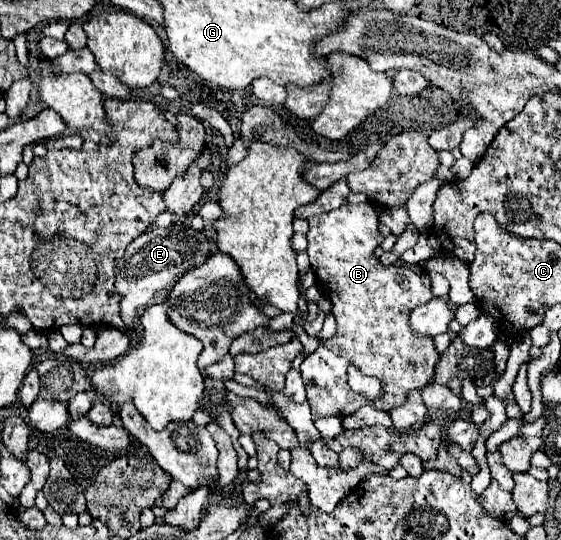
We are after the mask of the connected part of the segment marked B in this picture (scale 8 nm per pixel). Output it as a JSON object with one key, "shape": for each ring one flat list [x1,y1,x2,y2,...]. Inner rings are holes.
{"shape":[[346,203,334,211,310,217,308,223,308,245,326,245,310,261,316,285,320,283,322,293,332,301,332,315,338,323,336,335,322,341,300,367,314,419,324,415,350,415,370,403,350,389,350,365,358,365,364,375,374,375,384,381,384,397,374,401,376,409,390,411,402,407,408,391,424,389,432,381,436,363,440,361,434,341,416,335,408,323,412,309,432,299,430,275,416,271,418,267,384,267,376,261,374,249,380,247,384,235,378,231,378,213,370,203],[330,245,338,245,338,253]]}

